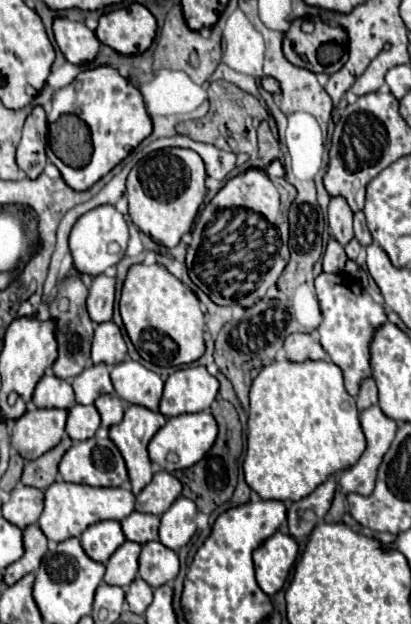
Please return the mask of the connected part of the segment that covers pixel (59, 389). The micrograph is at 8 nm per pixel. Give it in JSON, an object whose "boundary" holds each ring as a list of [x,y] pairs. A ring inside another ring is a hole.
{"boundary":[[[44,375],[32,395],[32,403],[36,407],[58,407],[58,409],[70,409],[74,401],[74,391],[70,381],[58,379],[56,375]]]}

